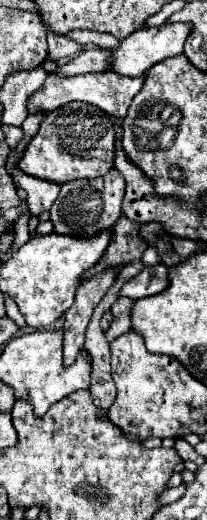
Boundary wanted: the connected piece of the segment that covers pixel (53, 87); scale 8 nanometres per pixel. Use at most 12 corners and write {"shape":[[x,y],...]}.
{"shape":[[114,71],[48,75],[28,115],[70,101],[98,105],[124,121],[144,77]]}

